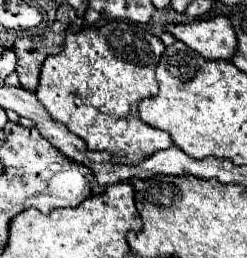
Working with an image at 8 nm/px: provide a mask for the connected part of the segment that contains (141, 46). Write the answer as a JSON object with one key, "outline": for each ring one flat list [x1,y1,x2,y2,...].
{"outline":[[108,22,104,26,90,26,80,32,68,32,64,40,64,50,44,60,36,96,54,122,64,124,72,134,86,140,88,150,108,150,112,154,112,162,116,164,126,160,128,164,140,164,156,150,172,146,170,134,144,124,138,116,138,102,142,98,152,98,158,94,154,70,164,48,166,46,160,38,152,36,132,22]]}

